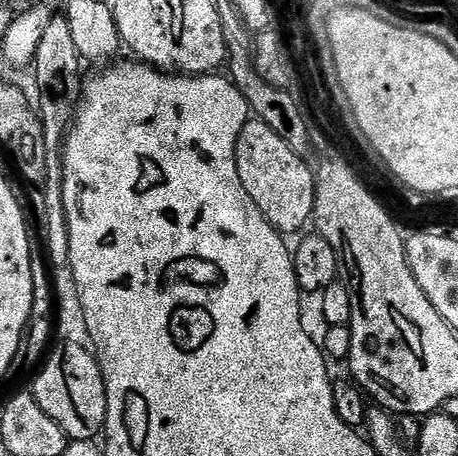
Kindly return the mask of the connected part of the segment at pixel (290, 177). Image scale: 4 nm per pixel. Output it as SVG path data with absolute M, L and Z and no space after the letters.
M260 119L247 120L244 130L240 130L240 138L236 142L236 170L240 170L240 182L244 190L248 190L248 198L256 202L260 214L264 214L266 221L283 234L298 231L301 233L303 231L301 228L305 224L309 225L314 215L316 172L313 167L309 168L306 162L303 157L295 154L292 146L288 146L288 142L284 142L280 134L276 134L276 130L272 130L272 126L268 126Z

